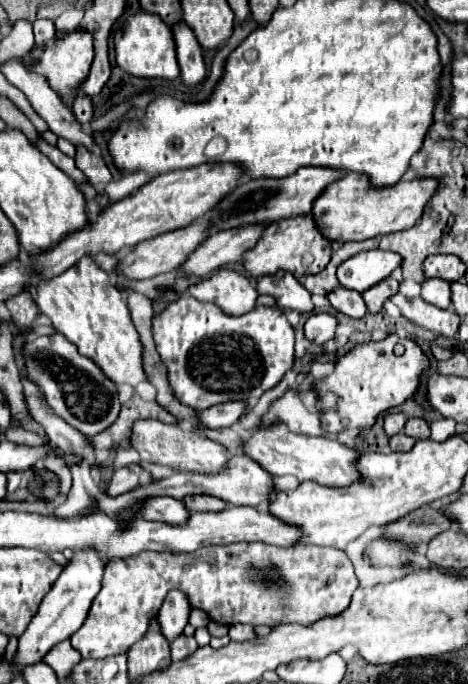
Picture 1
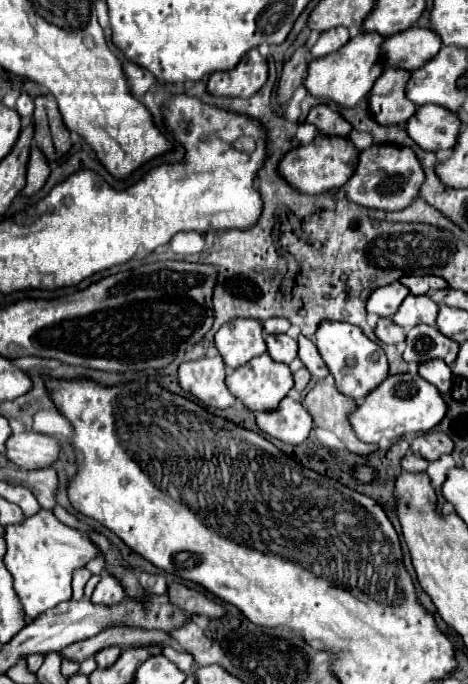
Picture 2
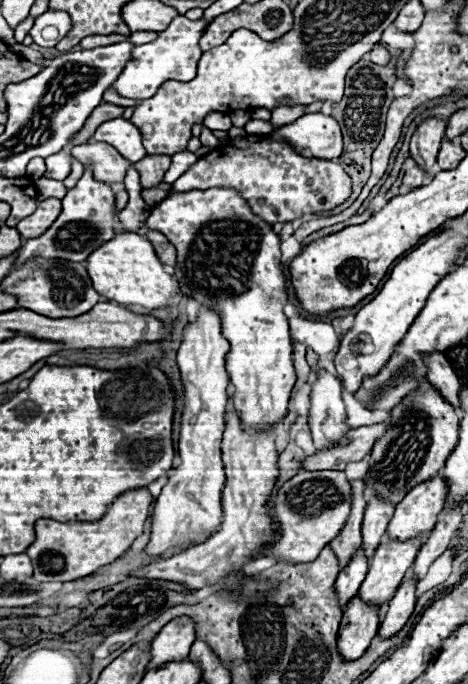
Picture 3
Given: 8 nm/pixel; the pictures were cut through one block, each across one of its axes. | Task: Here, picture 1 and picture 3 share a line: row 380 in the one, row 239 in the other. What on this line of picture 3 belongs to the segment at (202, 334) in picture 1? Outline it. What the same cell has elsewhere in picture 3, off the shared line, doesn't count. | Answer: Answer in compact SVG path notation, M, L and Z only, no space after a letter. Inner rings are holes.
M224 188L170 194L150 210L146 226L162 232L176 246L178 260L174 278L180 284L180 292L192 296L200 304L214 306L222 314L222 334L230 342L226 370L234 386L234 408L244 424L244 430L262 432L280 424L288 414L288 400L296 382L296 372L292 366L290 330L282 312L286 290L284 276L280 272L280 238L274 228L252 214L246 200L238 192Z

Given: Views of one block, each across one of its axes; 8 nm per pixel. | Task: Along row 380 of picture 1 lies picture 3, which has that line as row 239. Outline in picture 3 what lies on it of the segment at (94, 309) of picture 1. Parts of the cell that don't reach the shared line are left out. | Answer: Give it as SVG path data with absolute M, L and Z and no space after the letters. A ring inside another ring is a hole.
M134 232L118 234L114 240L92 252L86 262L96 292L122 306L136 304L146 310L166 308L170 306L170 298L178 294L178 282L172 274L164 272L164 264L158 260L152 244Z

